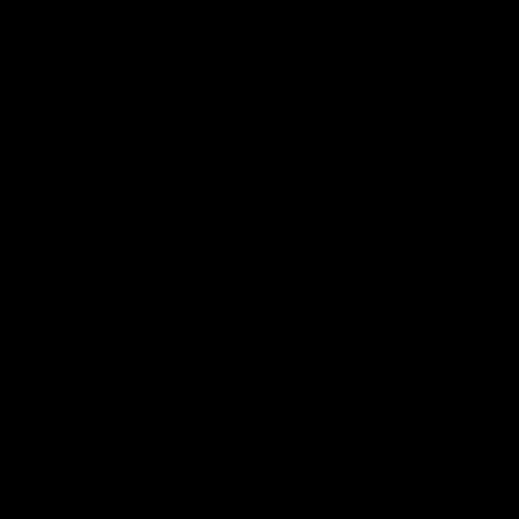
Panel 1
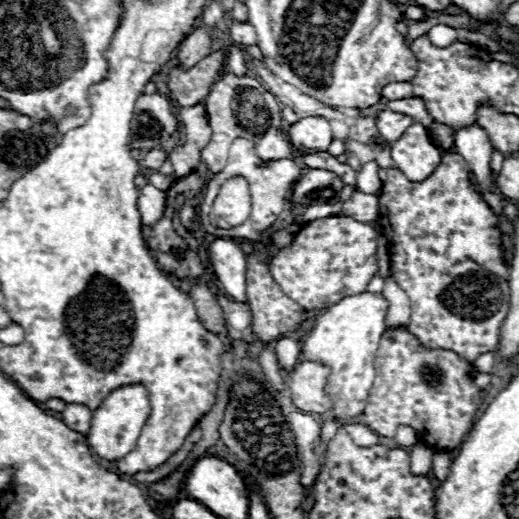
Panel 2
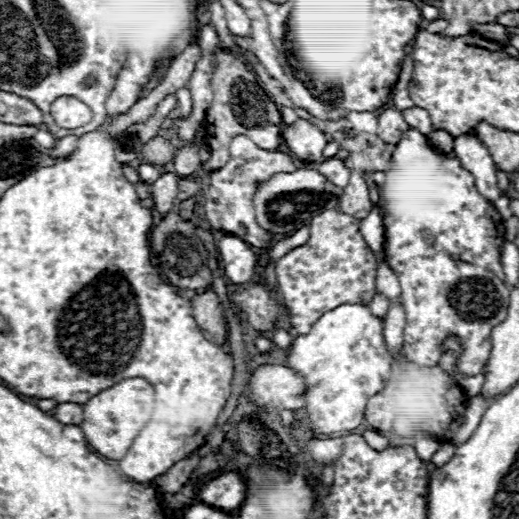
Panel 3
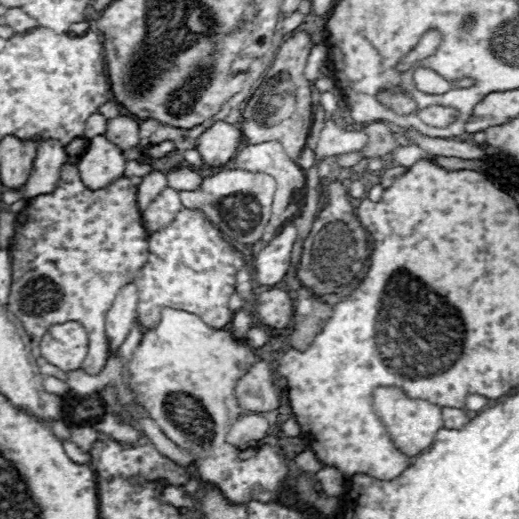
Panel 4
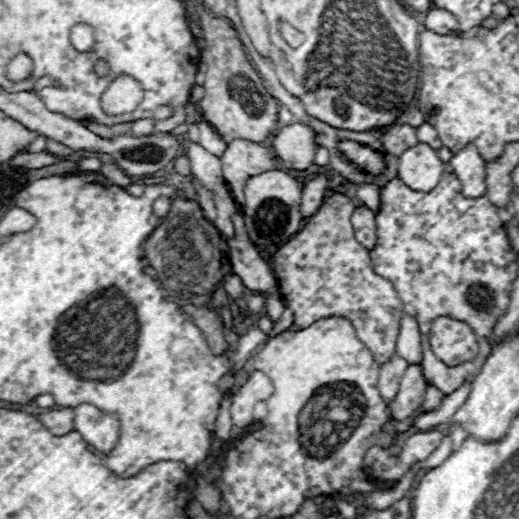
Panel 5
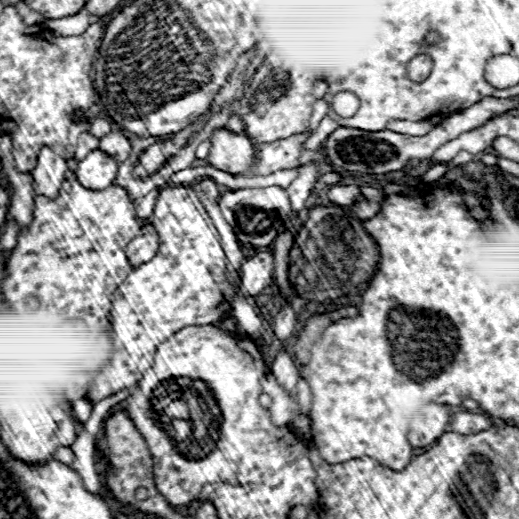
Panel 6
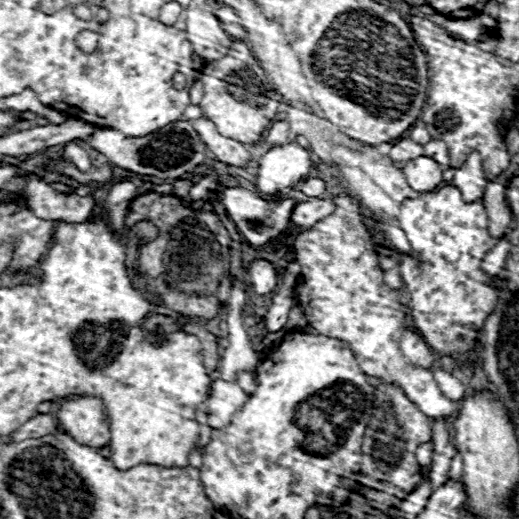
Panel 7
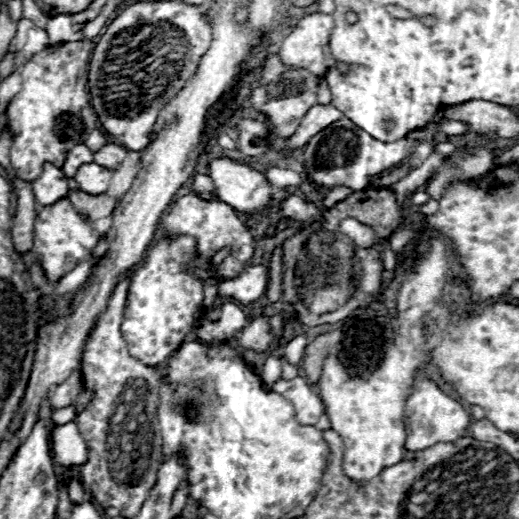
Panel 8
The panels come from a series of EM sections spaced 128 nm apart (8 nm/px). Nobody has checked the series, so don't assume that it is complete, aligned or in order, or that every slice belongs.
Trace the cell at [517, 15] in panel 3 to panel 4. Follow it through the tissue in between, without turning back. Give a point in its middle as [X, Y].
[15, 18]

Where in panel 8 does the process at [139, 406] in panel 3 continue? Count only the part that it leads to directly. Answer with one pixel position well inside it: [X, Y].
[435, 418]

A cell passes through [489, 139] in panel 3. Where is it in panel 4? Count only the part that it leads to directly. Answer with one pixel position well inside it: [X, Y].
[13, 157]

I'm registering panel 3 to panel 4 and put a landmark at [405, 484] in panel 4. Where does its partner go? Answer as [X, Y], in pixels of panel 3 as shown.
[113, 484]

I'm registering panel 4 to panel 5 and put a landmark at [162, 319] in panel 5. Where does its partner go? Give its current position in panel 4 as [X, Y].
[356, 319]

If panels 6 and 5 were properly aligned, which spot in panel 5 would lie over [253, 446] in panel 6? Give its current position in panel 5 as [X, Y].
[265, 446]

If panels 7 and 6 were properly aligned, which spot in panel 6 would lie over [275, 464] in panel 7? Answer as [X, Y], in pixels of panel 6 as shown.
[243, 464]

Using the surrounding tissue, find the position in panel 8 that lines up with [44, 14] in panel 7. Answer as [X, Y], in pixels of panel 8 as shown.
[474, 14]

